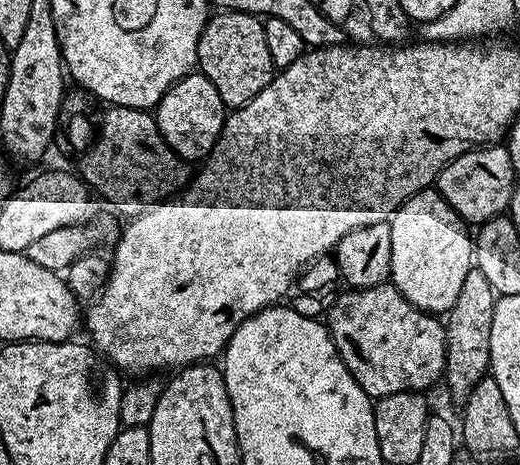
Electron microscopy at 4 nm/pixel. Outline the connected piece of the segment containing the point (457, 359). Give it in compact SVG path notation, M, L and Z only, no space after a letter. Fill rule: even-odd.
M473 268L469 276L461 283L461 293L457 296L457 304L446 315L445 329L447 331L447 347L445 348L445 368L442 381L447 382L447 390L458 400L466 400L469 392L490 371L491 357L489 356L489 331L493 329L493 308L497 293L486 280L479 269Z

